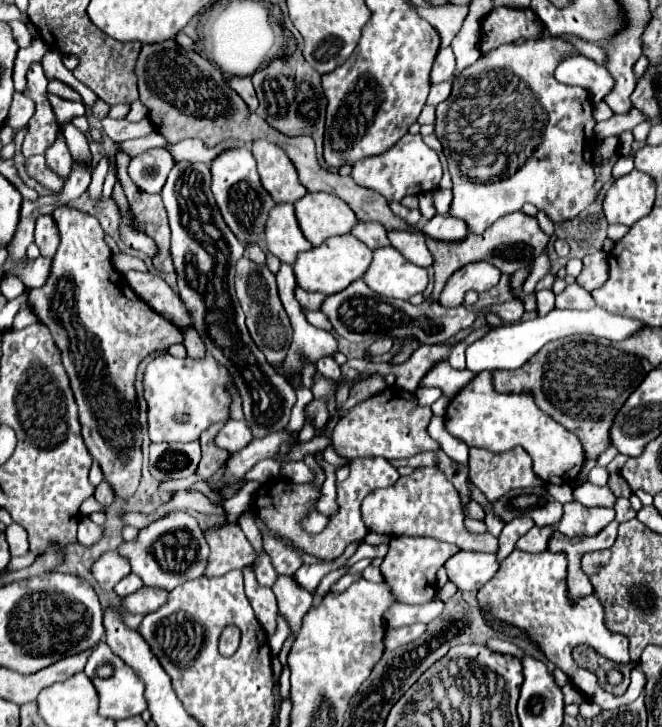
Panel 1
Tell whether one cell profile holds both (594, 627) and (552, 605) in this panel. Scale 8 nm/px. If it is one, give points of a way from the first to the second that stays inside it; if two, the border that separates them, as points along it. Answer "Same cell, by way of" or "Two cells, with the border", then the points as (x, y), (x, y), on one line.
Same cell, by way of (567, 610)

